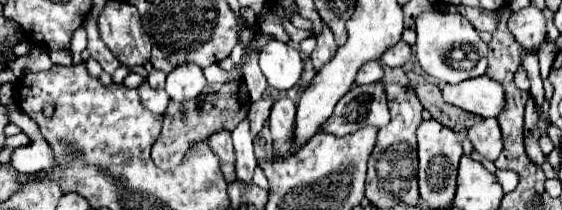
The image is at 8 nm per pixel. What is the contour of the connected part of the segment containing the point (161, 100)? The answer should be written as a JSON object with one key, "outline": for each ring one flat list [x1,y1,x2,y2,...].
{"outline":[[143,82,139,88,137,88,139,96,141,96,141,102,155,114,163,114,165,108,167,108,167,102,169,102,169,96,167,92,155,92,147,82]]}

